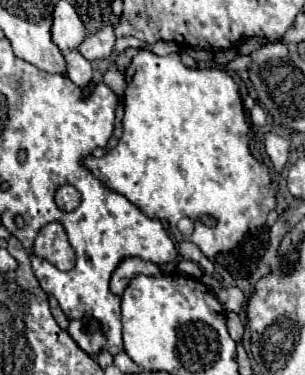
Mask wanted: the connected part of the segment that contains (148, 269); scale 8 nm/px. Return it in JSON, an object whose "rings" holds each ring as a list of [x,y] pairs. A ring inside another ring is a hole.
{"rings":[[[131,258],[131,260],[123,260],[123,264],[119,264],[119,268],[115,270],[113,278],[111,278],[111,292],[113,294],[123,294],[123,290],[127,288],[127,284],[135,278],[135,276],[163,276],[163,270],[153,264],[153,262],[145,262],[139,258]]]}

